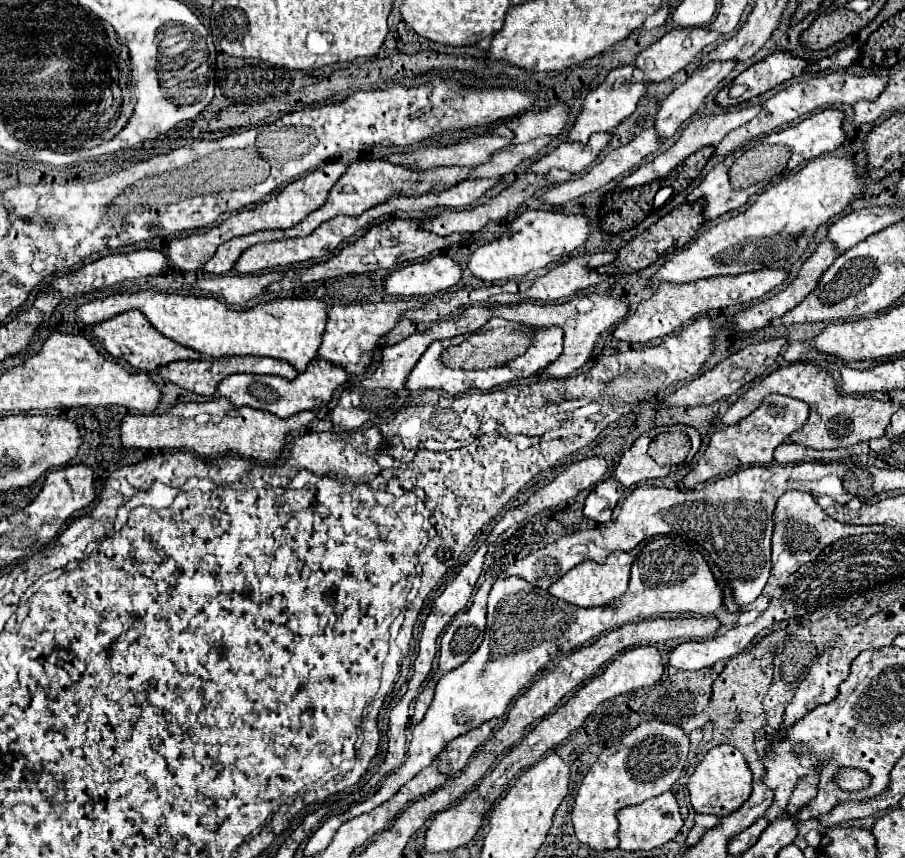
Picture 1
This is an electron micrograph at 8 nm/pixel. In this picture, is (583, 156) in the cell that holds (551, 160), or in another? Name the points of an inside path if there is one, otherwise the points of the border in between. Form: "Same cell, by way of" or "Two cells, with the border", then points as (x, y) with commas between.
Same cell, by way of (566, 160)

